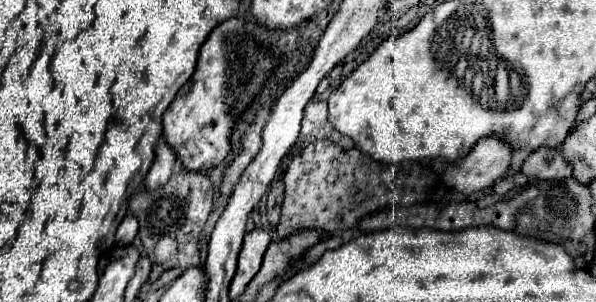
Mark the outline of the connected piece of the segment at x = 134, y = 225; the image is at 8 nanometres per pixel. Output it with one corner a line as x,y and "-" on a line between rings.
128,214
128,216
120,222
120,226
118,226
118,230
116,230
116,242
122,245
130,245
132,244
132,240
136,238
136,234
138,234
138,220

